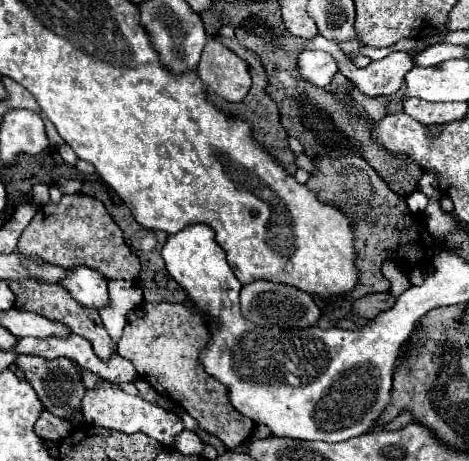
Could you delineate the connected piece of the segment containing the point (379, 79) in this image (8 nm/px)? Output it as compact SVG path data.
M321 34L307 40L305 50L323 50L323 52L331 54L335 58L339 70L349 80L353 80L353 84L367 96L395 94L403 84L403 76L415 66L409 52L391 52L383 60L371 62L367 68L359 70L353 66L353 62L347 58L347 54L337 48L337 44L333 40L323 38Z

